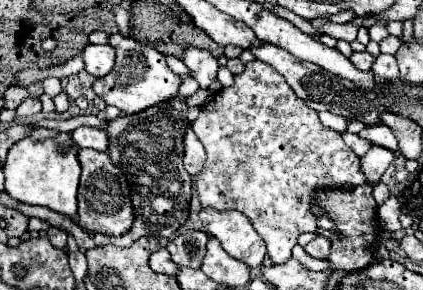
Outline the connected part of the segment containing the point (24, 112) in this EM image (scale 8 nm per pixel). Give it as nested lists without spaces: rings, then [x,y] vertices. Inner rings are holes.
[[[28,96],[28,98],[16,108],[16,114],[18,114],[18,118],[30,118],[30,116],[34,116],[34,114],[40,114],[40,110],[42,110],[40,100],[34,98],[34,96]]]

